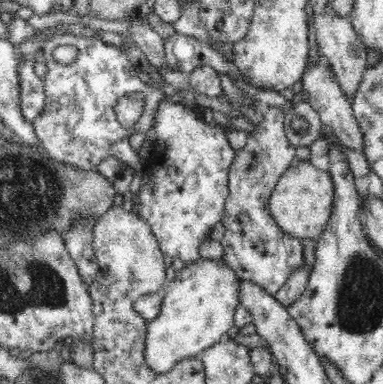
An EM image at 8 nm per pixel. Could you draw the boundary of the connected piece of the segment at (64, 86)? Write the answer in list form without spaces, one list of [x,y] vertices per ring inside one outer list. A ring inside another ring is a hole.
[[[63,34],[47,41],[40,51],[40,57],[48,66],[43,80],[46,102],[43,112],[31,123],[44,151],[54,160],[79,170],[96,170],[111,155],[111,148],[118,140],[137,132],[146,133],[153,126],[157,109],[165,95],[139,79],[140,70],[129,61],[129,56],[120,46],[115,47],[94,38]],[[57,46],[77,48],[77,60],[69,66],[57,62],[53,58],[53,50]],[[136,93],[145,96],[144,114],[133,126],[125,127],[117,121],[115,107],[119,98]]]

